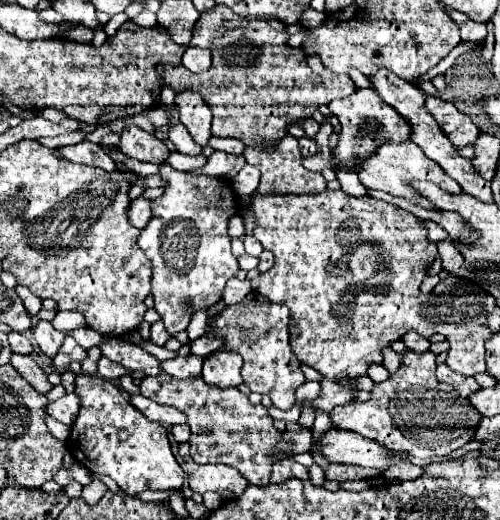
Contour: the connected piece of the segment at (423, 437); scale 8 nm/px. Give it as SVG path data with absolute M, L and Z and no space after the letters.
M407 350L401 354L401 366L397 372L389 374L385 382L375 382L371 390L371 398L367 402L349 402L345 406L335 406L329 412L331 424L337 430L351 430L365 438L377 440L393 450L405 450L407 454L427 460L433 456L447 456L453 450L465 446L473 438L473 430L481 420L481 414L473 410L467 398L461 398L449 385L435 378L435 354L433 352L413 352Z

